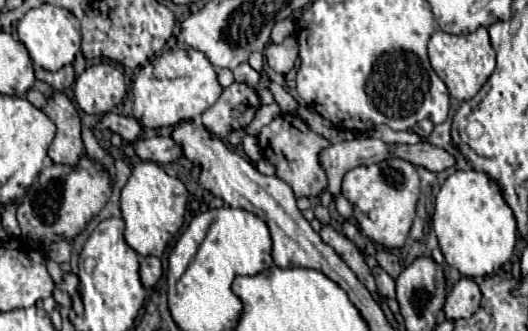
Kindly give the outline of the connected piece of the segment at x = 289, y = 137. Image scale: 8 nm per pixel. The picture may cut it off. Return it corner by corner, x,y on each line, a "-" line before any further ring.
278,114
268,126
260,130
258,144
262,148
264,158
276,166
276,176
282,178
298,198
300,196
312,198
312,196
318,196
322,190
326,190
326,172
318,162
318,154
322,148
328,146
328,140
312,132
300,116

